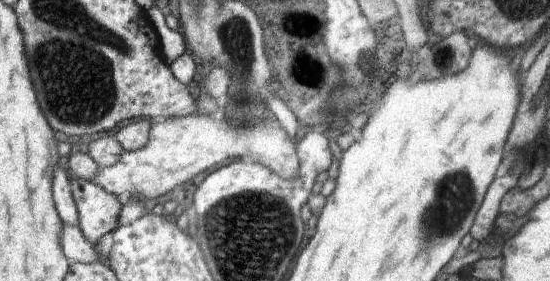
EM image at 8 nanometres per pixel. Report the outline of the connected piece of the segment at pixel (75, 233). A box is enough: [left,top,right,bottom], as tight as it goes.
[62,225,99,263]

